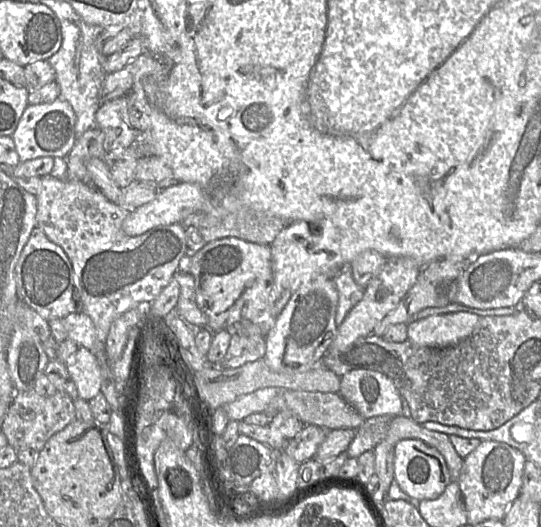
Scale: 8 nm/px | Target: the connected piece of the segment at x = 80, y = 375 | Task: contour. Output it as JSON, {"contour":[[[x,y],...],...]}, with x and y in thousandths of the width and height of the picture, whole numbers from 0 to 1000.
{"contour":[[[146,658],[120,694],[146,755],[165,761],[187,742],[187,696],[172,666]]]}

